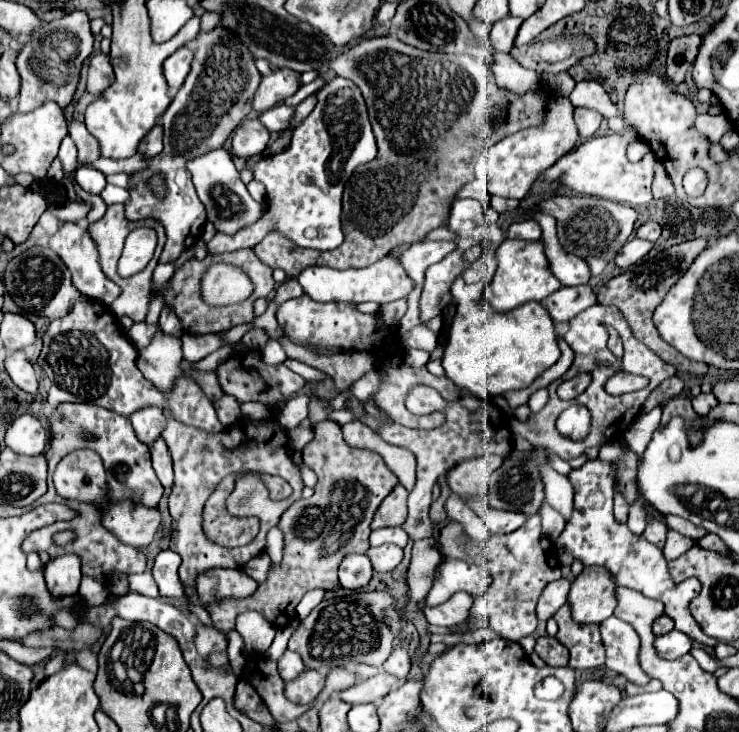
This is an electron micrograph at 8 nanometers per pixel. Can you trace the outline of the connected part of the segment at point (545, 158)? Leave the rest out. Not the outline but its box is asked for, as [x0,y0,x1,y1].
[484,98,578,200]

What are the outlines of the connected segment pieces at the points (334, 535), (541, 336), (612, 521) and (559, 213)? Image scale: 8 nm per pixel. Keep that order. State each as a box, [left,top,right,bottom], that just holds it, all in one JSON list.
[[206,422,398,630],[442,224,560,396],[556,460,718,646],[540,196,638,274]]

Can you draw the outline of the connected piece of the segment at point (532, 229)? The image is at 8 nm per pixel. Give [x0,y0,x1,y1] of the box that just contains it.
[508,220,542,240]

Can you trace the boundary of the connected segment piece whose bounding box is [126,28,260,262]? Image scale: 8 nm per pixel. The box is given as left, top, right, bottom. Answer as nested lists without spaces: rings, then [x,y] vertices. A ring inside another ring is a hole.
[[[214,28],[208,34],[200,32],[198,38],[188,42],[186,46],[194,52],[194,62],[182,88],[162,116],[164,150],[158,156],[150,158],[148,170],[132,176],[134,188],[130,188],[130,202],[126,202],[128,220],[154,218],[160,220],[166,228],[166,246],[162,250],[160,262],[172,262],[184,250],[194,246],[206,222],[206,210],[196,196],[190,174],[186,170],[186,160],[202,152],[220,148],[228,140],[232,130],[238,128],[240,122],[248,116],[248,104],[260,84],[260,72],[254,66],[252,54],[224,28]],[[156,174],[164,176],[166,196],[154,196],[148,186],[148,180]]]

